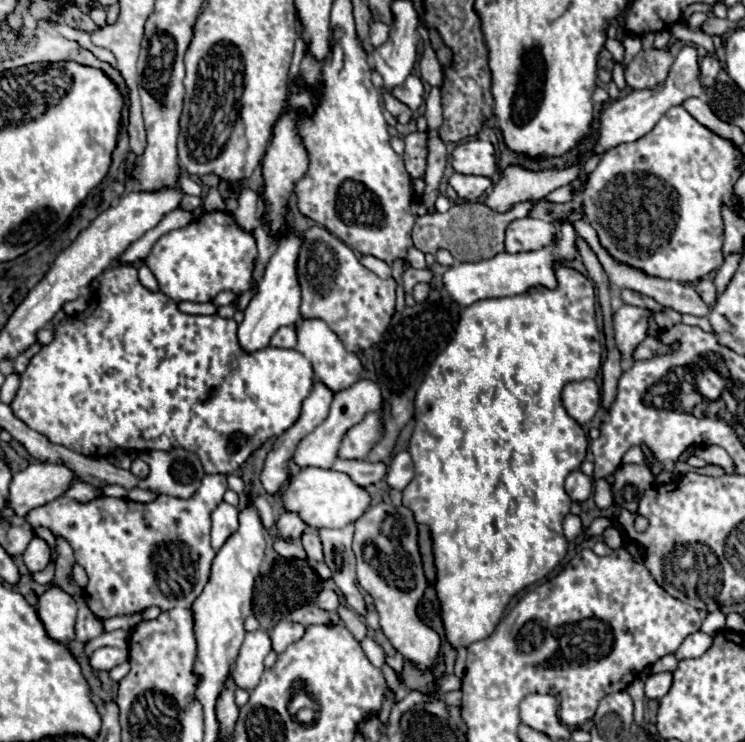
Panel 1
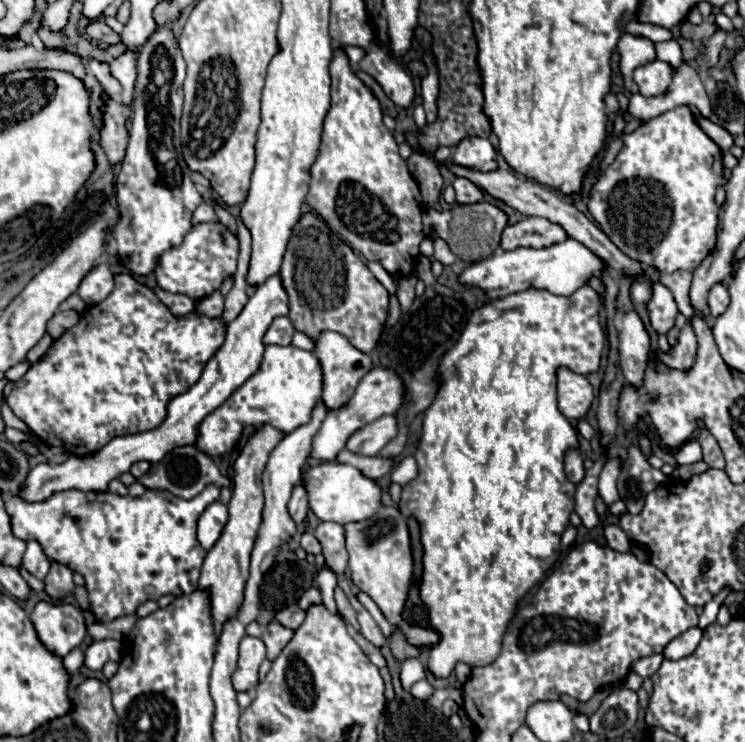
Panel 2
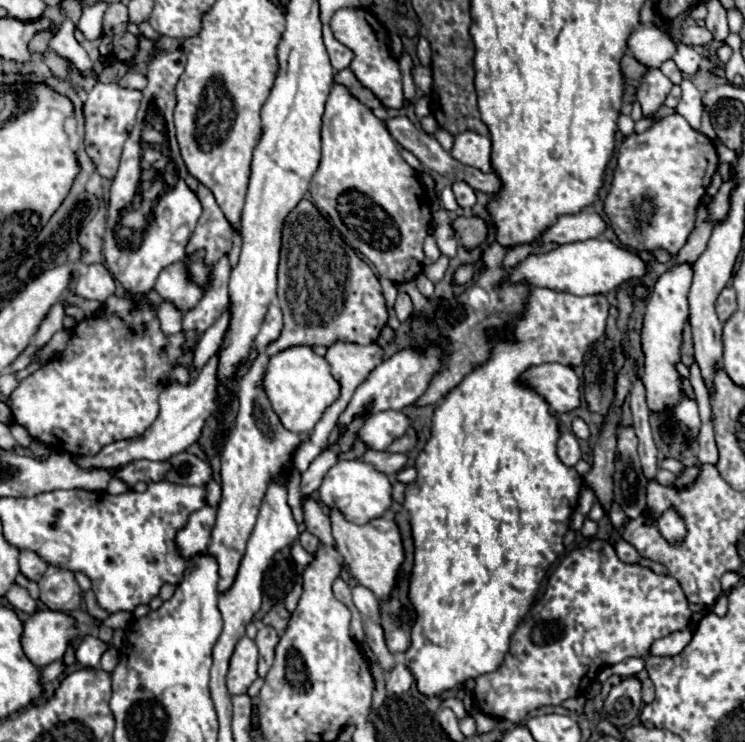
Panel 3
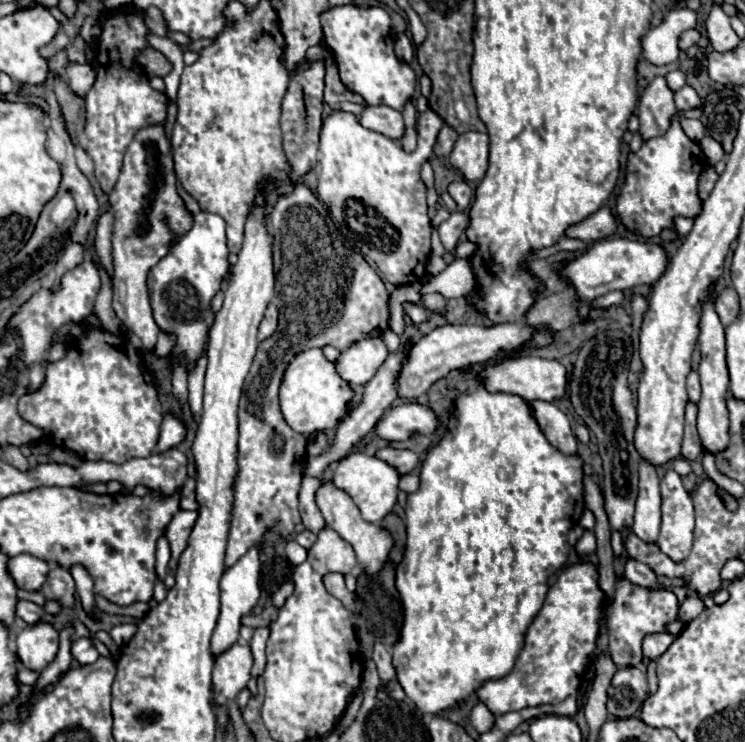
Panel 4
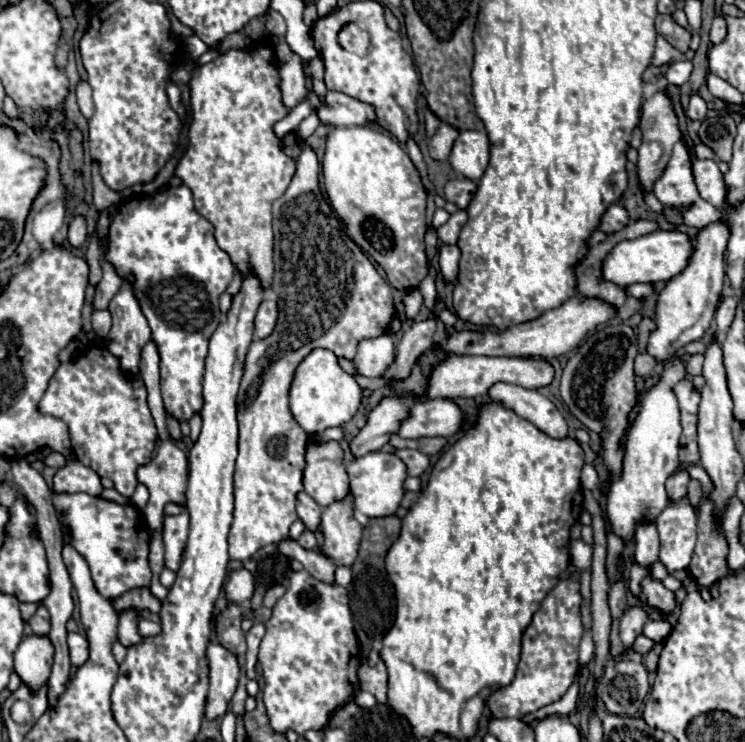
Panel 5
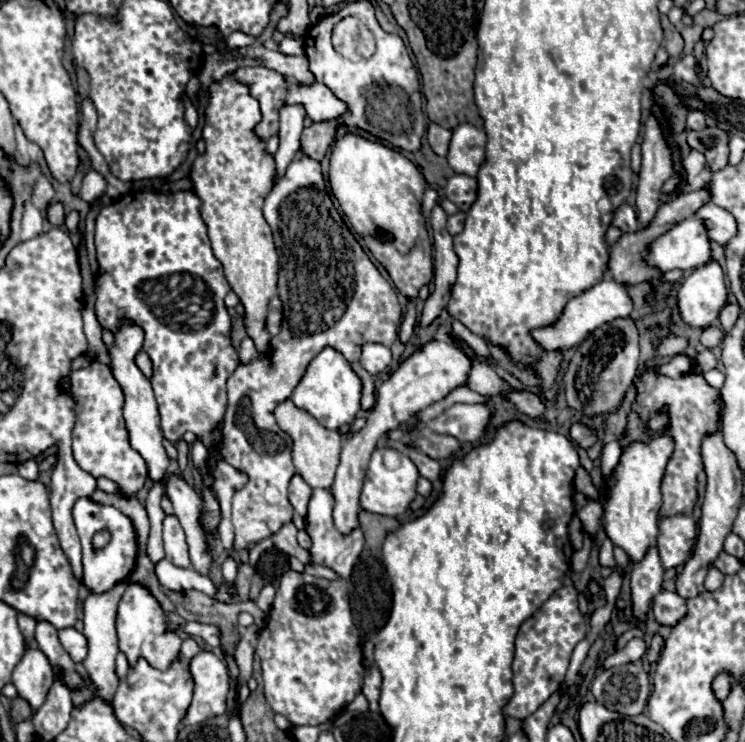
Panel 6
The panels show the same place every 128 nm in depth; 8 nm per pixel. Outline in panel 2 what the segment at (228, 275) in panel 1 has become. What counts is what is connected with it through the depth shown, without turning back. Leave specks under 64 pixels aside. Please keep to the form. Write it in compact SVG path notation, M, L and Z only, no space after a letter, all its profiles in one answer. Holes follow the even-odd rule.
M202 222L192 226L192 230L184 236L182 244L166 250L158 256L156 262L156 282L160 288L172 294L186 294L192 300L202 300L216 292L220 284L234 276L236 272L236 256L240 252L238 238L220 222Z

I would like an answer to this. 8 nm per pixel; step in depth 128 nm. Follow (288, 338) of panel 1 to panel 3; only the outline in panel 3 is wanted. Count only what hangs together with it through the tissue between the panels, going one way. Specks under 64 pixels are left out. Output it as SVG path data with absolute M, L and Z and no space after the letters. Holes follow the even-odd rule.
M272 304L272 306L268 308L266 316L264 316L264 322L262 322L262 328L260 328L260 332L258 332L256 340L254 340L254 346L256 346L260 352L264 352L264 350L268 348L268 344L272 344L274 340L278 340L282 328L284 328L282 310L280 310L276 304Z

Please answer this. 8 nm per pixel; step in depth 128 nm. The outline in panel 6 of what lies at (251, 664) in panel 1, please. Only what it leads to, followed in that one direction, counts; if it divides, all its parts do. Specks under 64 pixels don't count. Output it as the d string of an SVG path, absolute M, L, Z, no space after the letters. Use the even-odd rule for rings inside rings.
M200 650L190 660L190 668L196 688L184 724L200 724L224 714L230 690L230 674L224 658L210 650Z

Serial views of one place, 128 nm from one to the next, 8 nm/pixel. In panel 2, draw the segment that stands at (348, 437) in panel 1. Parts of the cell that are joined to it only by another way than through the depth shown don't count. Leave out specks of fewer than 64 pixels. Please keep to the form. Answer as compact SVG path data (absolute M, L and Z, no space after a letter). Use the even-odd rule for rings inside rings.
M382 416L364 428L356 430L348 442L346 448L354 454L362 456L378 456L378 452L396 436L396 418L394 416Z

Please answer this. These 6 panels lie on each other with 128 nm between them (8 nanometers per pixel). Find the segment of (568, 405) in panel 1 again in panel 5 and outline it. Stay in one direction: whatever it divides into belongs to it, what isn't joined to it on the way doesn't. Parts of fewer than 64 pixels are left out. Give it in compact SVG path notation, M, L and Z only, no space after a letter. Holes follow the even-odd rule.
M448 356L444 362L434 366L432 378L428 384L428 398L468 398L484 396L488 390L498 384L516 384L528 390L540 390L550 386L554 380L554 368L546 360L534 358L490 358L490 356Z

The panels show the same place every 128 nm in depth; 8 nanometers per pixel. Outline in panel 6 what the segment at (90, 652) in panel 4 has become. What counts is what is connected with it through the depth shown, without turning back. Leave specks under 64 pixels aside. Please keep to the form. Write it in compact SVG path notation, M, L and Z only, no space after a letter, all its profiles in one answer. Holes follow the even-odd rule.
M76 628L60 630L60 644L70 654L74 664L82 662L86 658L86 654L88 654L88 642L86 642L84 634L80 634Z

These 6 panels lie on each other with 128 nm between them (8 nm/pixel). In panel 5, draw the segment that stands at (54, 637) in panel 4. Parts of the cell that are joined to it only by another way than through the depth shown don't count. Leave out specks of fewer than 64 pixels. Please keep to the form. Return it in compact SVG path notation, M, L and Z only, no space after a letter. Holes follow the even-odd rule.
M24 636L14 652L14 670L32 690L46 684L54 662L54 646L48 636Z

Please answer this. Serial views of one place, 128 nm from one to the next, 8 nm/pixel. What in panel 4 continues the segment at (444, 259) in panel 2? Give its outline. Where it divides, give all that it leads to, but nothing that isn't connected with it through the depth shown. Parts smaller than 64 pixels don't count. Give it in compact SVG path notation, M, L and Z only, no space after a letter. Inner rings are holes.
M452 212L452 216L438 226L440 240L448 252L452 252L456 248L458 238L464 228L466 228L466 216L462 212Z

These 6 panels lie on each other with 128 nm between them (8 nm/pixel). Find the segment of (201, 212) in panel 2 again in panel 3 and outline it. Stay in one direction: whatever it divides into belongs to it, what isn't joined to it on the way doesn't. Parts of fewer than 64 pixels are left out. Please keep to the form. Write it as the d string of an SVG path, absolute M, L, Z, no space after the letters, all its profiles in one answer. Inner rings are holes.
M224 255L214 267L210 289L204 294L204 298L184 316L182 326L184 326L184 334L188 336L188 344L194 344L196 334L208 330L228 307L230 272L228 255Z

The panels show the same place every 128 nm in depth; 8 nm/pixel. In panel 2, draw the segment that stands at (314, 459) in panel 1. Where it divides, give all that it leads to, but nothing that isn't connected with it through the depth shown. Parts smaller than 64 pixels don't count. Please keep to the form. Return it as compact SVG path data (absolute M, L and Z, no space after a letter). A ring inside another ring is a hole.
M372 368L356 386L354 396L344 406L328 412L328 416L322 422L322 428L318 430L318 434L312 440L310 456L316 460L322 460L322 462L336 460L338 452L344 448L344 444L352 432L374 422L380 416L394 414L398 410L398 406L402 404L402 392L404 392L404 386L400 384L400 378L394 372L388 372L386 368Z

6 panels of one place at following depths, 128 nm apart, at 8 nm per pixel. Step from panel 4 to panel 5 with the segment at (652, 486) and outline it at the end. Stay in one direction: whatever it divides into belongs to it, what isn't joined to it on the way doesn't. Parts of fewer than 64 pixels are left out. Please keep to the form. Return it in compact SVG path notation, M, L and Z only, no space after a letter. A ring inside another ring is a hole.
M638 522L634 532L636 554L634 560L648 566L658 558L658 544L656 544L656 524L654 522Z

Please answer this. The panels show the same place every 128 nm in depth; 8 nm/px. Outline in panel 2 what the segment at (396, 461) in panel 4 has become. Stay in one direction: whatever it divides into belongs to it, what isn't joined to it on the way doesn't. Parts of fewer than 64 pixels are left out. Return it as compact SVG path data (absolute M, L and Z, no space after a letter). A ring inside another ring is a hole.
M342 450L338 456L340 464L350 464L354 468L358 468L364 476L368 476L370 480L380 480L382 476L386 476L392 470L392 460L390 458L382 458L382 456L360 456L360 454L352 454L348 450Z

